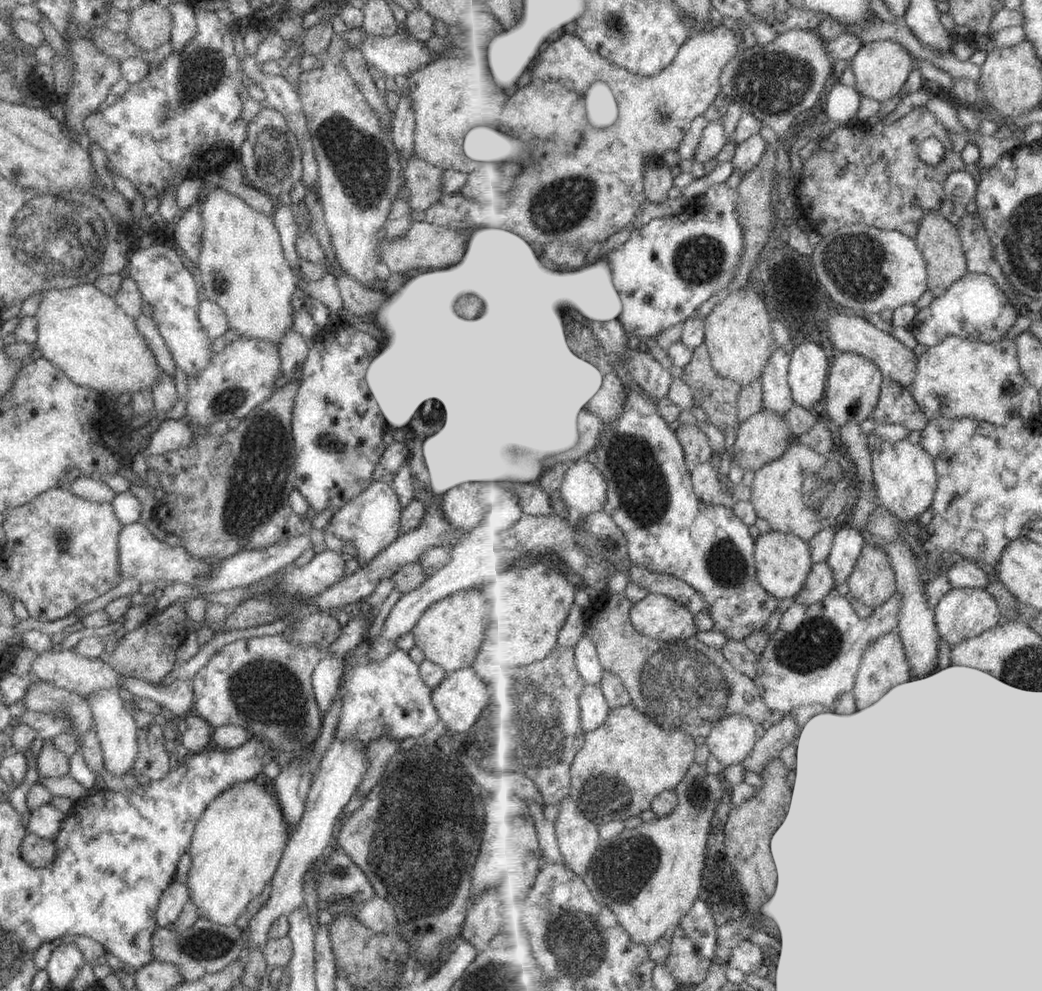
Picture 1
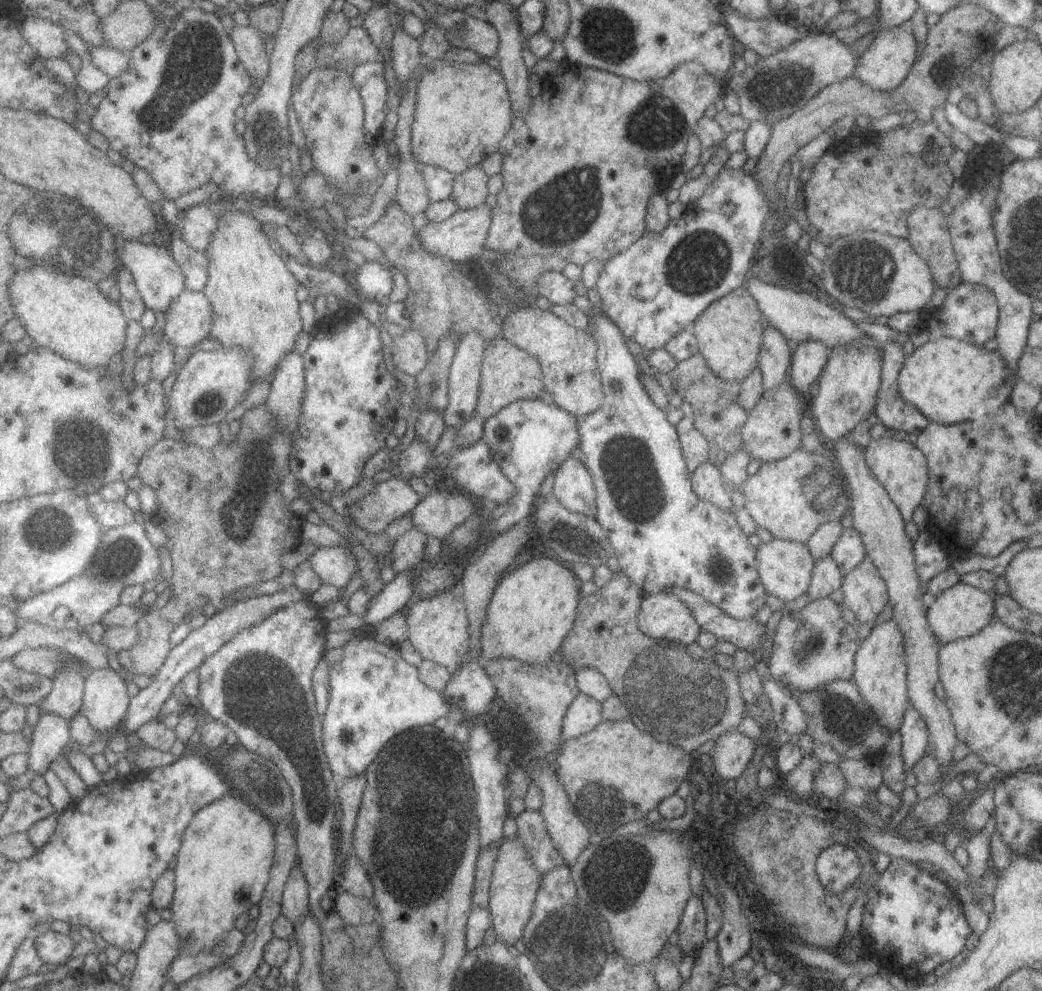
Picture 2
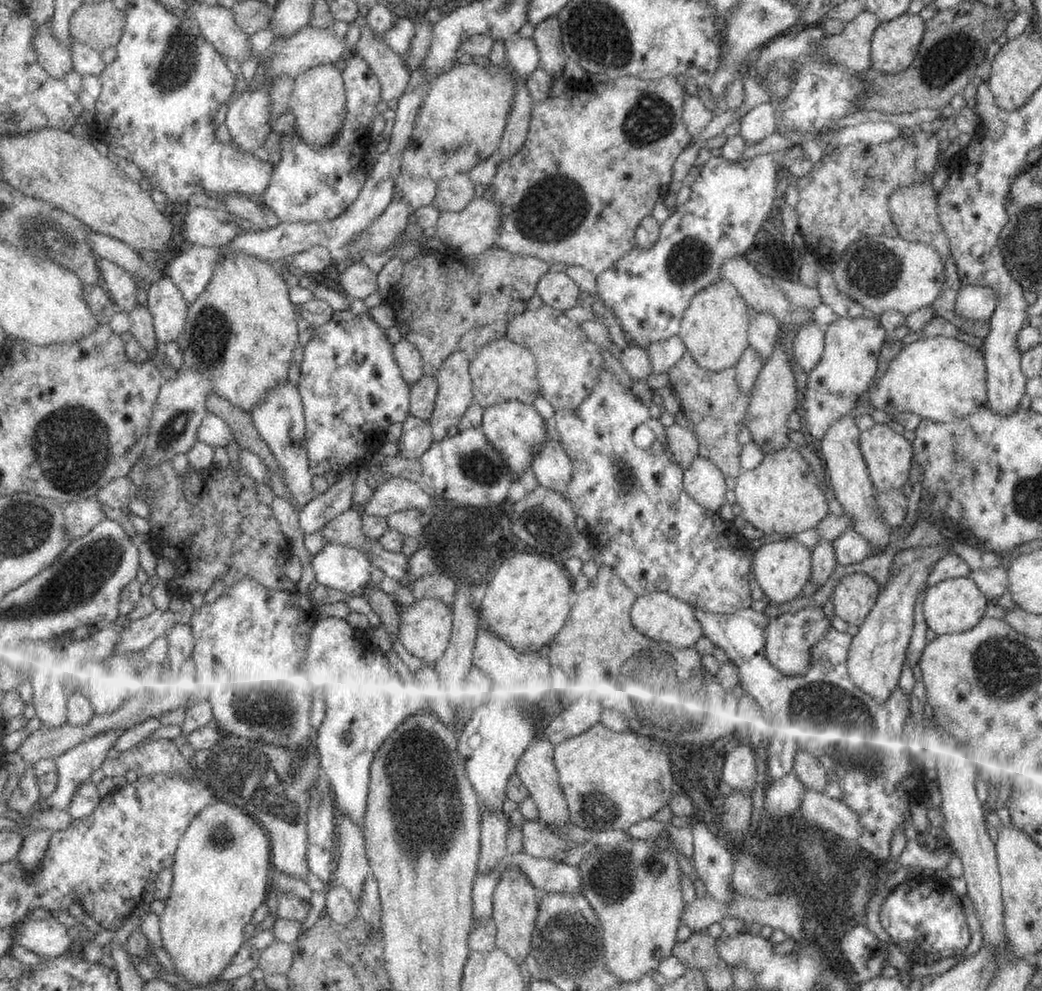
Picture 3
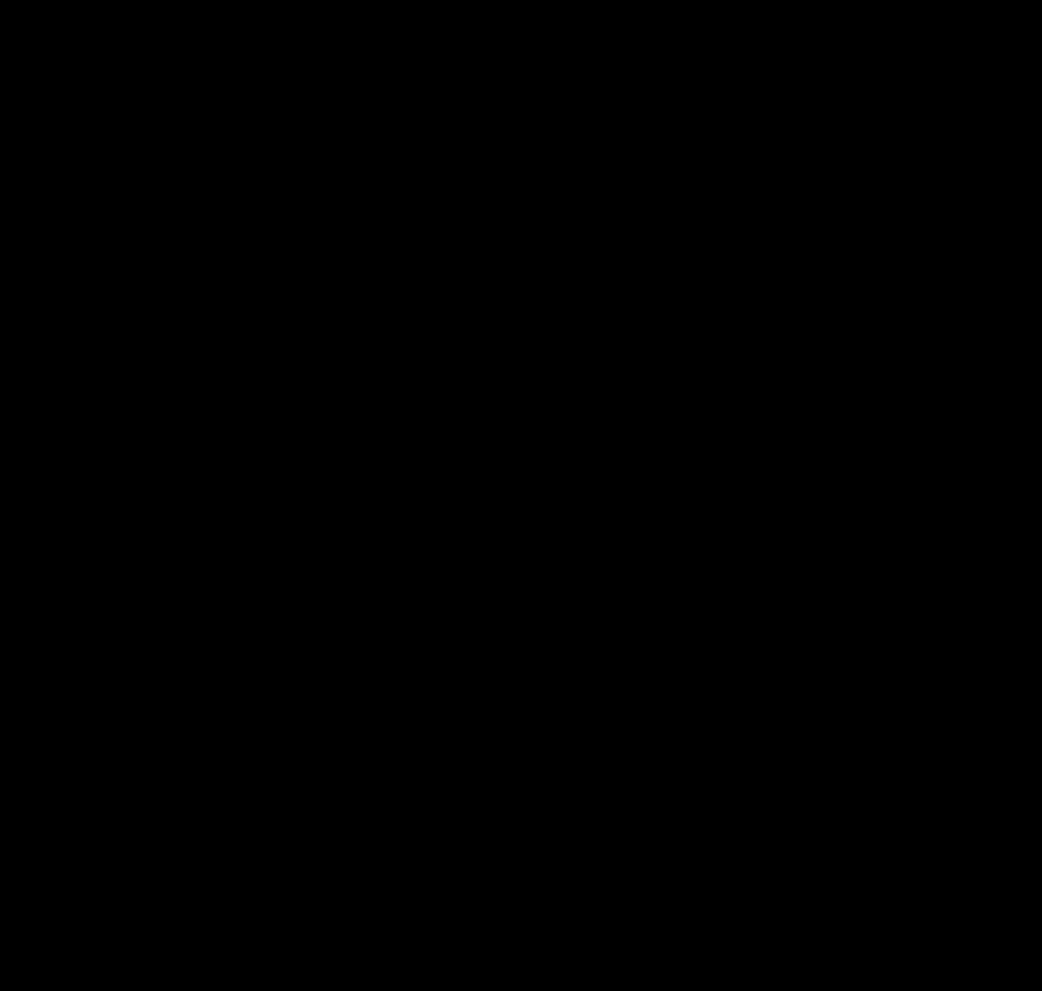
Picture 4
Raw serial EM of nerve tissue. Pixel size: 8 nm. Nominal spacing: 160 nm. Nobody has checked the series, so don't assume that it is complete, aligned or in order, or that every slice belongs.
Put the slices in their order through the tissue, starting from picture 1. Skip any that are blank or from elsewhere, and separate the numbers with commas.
1, 2, 3

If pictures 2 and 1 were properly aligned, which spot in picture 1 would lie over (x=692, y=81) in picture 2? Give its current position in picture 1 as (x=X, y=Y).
(x=692, y=76)

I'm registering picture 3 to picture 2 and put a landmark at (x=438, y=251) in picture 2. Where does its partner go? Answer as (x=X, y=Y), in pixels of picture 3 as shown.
(x=432, y=250)

